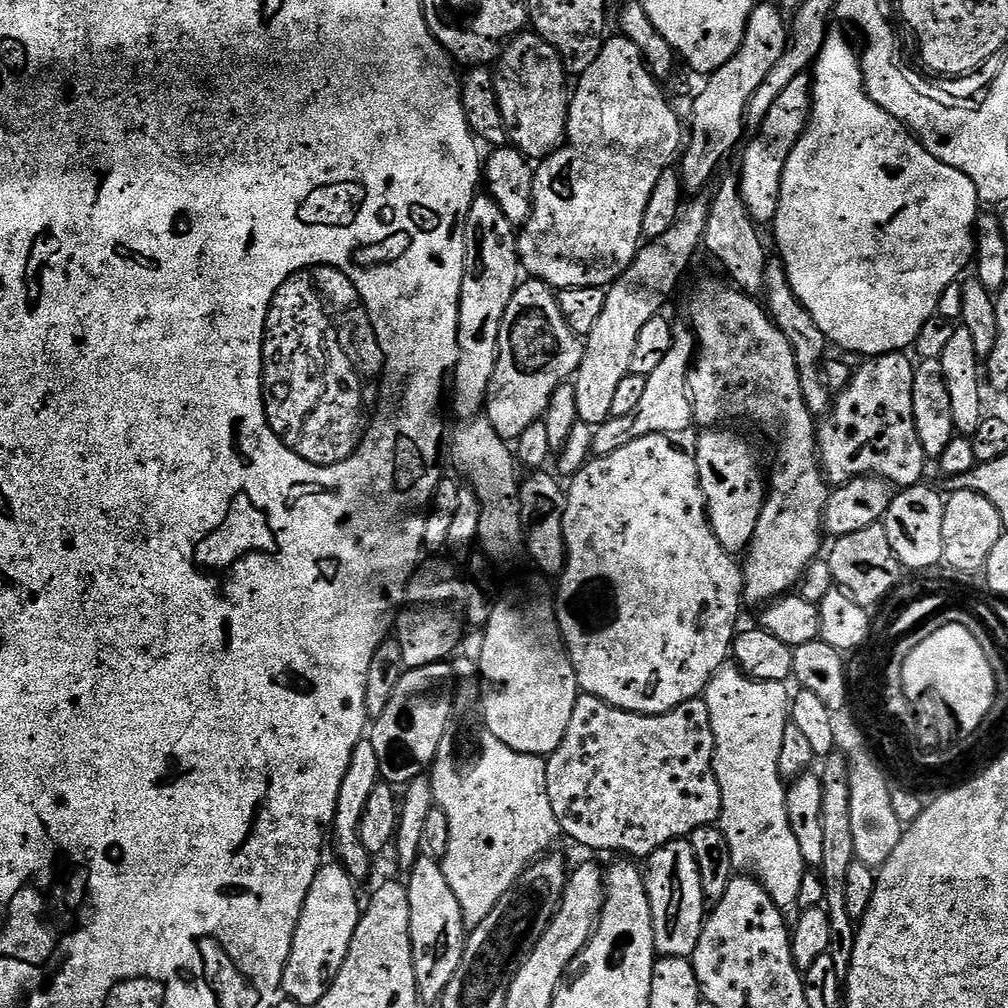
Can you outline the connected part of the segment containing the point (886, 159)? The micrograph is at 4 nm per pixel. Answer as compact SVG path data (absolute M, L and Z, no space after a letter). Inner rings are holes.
M836 30L829 31L826 42L822 46L819 58L816 59L814 65L814 75L812 76L812 117L808 120L808 129L802 134L802 138L794 146L794 150L790 152L790 158L786 158L786 166L783 170L782 194L778 202L778 214L774 221L774 229L776 228L776 244L780 247L778 253L779 259L782 261L786 274L790 278L790 286L794 290L794 294L802 302L802 306L806 306L806 310L810 310L810 318L814 318L815 324L818 325L818 330L822 330L822 334L826 334L829 345L841 348L844 352L857 352L860 358L871 358L874 356L885 356L887 352L904 352L911 349L915 345L918 334L922 330L922 326L926 326L929 318L937 315L940 307L940 299L946 290L946 286L957 283L961 279L960 271L967 264L973 263L976 255L976 233L977 233L977 217L982 212L982 205L974 182L970 182L970 178L966 178L966 174L962 174L962 170L954 170L954 166L946 166L942 162L938 162L938 158L934 158L934 154L930 154L924 149L924 145L908 131L908 128L898 122L898 118L894 118L890 114L886 114L886 110L882 110L882 106L878 106L878 102L874 102L868 97L868 92L864 89L864 72L860 69L861 57L854 49L848 45L848 40L842 33Z

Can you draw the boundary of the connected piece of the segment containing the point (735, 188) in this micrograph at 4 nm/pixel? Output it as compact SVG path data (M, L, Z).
M735 179L722 181L716 197L713 195L710 200L703 247L706 252L708 248L709 254L732 275L731 283L741 292L749 294L763 293L766 266L770 259L770 253L764 249L764 240L759 231L761 229L746 210L746 202L742 202L739 183Z

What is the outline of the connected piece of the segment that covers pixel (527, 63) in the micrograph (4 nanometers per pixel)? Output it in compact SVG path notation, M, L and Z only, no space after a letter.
M525 30L507 41L494 68L496 78L496 101L502 110L502 122L506 122L511 147L516 148L533 162L551 156L560 149L568 135L568 105L570 103L570 80L564 70L564 60L543 38L531 30Z

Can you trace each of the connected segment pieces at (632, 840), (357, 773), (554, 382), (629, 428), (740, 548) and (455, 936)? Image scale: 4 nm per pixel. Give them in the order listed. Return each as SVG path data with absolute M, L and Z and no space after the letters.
M581 694L576 697L574 714L570 714L570 726L566 726L566 738L547 757L546 764L546 789L550 796L551 809L557 818L558 826L565 837L567 835L576 844L584 848L593 848L596 852L625 852L625 857L641 856L647 858L657 852L662 846L666 846L671 840L682 840L691 837L694 830L698 830L707 824L716 824L720 819L722 810L722 790L718 786L718 778L712 763L716 757L716 743L714 742L714 730L710 726L710 710L703 698L687 700L674 710L663 712L657 716L647 716L641 712L627 712L616 708L596 696Z
M365 738L354 746L354 754L350 756L350 770L346 770L346 778L342 778L342 790L338 790L338 802L336 803L336 813L332 819L331 835L336 835L336 856L335 859L344 865L352 879L363 882L372 872L373 853L362 846L360 837L360 827L362 826L362 814L366 811L366 802L370 794L374 791L374 786L381 783L380 768L382 761L374 751L371 739Z
M531 278L521 282L516 288L514 298L510 298L510 306L506 306L506 314L502 318L498 362L490 378L486 401L488 421L494 426L494 430L498 430L503 440L516 441L528 426L543 417L550 406L551 395L575 377L584 357L584 346L585 341L571 329L570 322L563 316L553 288L543 284L541 280Z
M677 323L674 328L672 345L666 353L666 359L654 369L654 374L647 376L646 391L638 406L631 414L622 418L609 418L604 424L595 425L593 457L614 454L614 450L622 450L622 446L630 446L638 438L647 436L675 437L676 432L684 432L693 427L692 398L688 394L688 374L692 370L694 357L698 351L696 334L687 323Z
M704 430L696 440L696 452L694 459L698 478L702 486L704 501L708 504L708 521L718 538L722 542L722 550L726 550L729 556L739 557L747 553L754 530L758 530L758 518L762 518L764 501L766 499L766 472L760 469L760 456L756 448L744 436L736 432L724 432L728 430Z
M421 854L407 876L416 990L425 1005L435 1005L444 995L446 986L450 986L454 974L458 974L458 966L462 966L466 943L462 906L459 905L454 891L450 890L443 874L443 866L437 857Z

